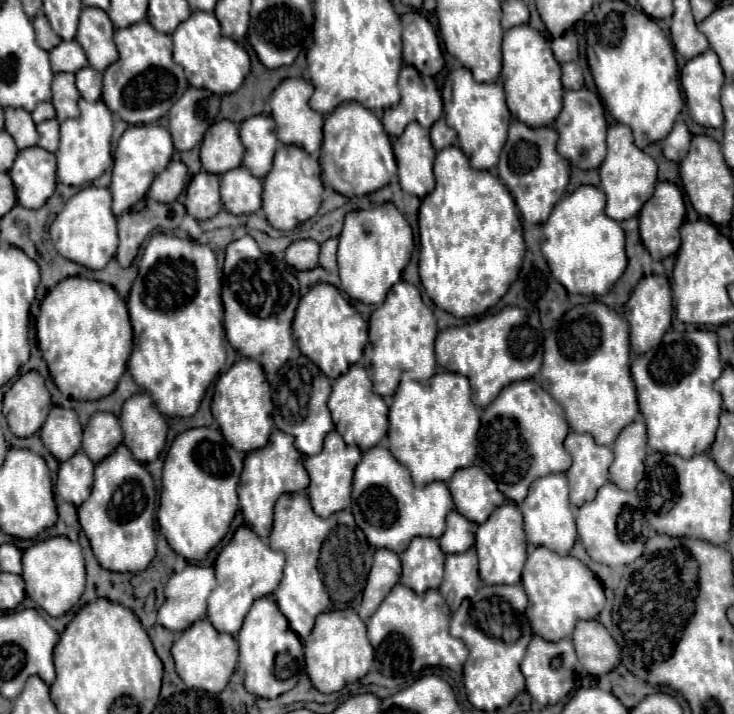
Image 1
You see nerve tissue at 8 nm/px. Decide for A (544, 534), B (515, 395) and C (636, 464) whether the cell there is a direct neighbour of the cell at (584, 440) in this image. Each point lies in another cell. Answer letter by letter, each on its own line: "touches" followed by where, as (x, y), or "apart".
A: touches (568, 491)
B: touches (567, 451)
C: touches (611, 462)

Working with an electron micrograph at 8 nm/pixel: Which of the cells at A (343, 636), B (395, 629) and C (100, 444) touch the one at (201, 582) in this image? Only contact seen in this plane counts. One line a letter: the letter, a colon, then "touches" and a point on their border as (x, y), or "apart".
A: apart
B: apart
C: apart

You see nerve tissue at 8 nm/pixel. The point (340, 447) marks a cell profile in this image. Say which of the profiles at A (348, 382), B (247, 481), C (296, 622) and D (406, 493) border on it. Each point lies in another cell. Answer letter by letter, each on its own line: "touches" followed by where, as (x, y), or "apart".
A: touches (345, 441)
B: touches (306, 472)
C: touches (320, 515)
D: touches (352, 479)

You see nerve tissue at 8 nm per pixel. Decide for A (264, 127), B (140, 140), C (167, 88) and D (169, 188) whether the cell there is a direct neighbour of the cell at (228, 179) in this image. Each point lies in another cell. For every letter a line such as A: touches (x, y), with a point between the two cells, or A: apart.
A: touches (250, 171)
B: apart
C: apart
D: apart

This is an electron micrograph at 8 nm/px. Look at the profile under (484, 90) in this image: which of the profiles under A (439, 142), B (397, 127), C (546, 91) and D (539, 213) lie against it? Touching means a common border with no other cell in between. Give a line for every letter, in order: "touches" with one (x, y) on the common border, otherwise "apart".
A: touches (451, 127)
B: touches (442, 102)
C: touches (506, 99)
D: touches (504, 143)

